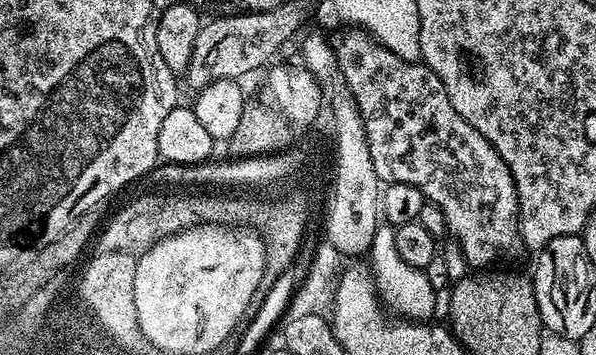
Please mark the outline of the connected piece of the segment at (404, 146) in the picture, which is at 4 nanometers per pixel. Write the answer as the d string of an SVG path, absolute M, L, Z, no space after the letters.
M346 30L339 40L336 40L336 51L338 53L338 65L346 79L346 85L350 87L350 93L354 96L356 106L360 110L360 114L364 118L364 130L368 138L368 154L372 154L372 166L376 166L376 174L379 181L383 185L388 184L407 184L408 186L416 186L422 191L423 196L431 204L435 204L440 211L443 212L444 222L446 223L446 231L461 248L463 258L466 259L467 265L474 270L486 270L491 266L498 266L501 260L514 260L521 252L524 252L522 243L522 235L518 229L518 195L516 194L516 186L512 174L508 170L506 163L500 158L498 151L490 145L484 138L484 134L480 134L480 130L476 130L464 118L460 118L460 114L456 110L456 106L452 106L452 102L448 98L448 90L444 90L444 82L440 82L440 78L436 78L436 74L421 62L413 60L405 60L396 55L392 50L388 50L378 40L368 32L361 30Z

